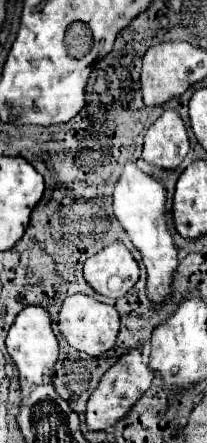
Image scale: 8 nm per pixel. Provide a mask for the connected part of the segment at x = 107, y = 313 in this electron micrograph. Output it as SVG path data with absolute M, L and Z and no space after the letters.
M74 293L62 301L58 315L60 315L58 329L68 341L68 345L72 345L74 349L84 351L88 355L102 355L114 347L120 329L120 319L118 319L118 311L112 305L104 305L84 293Z

